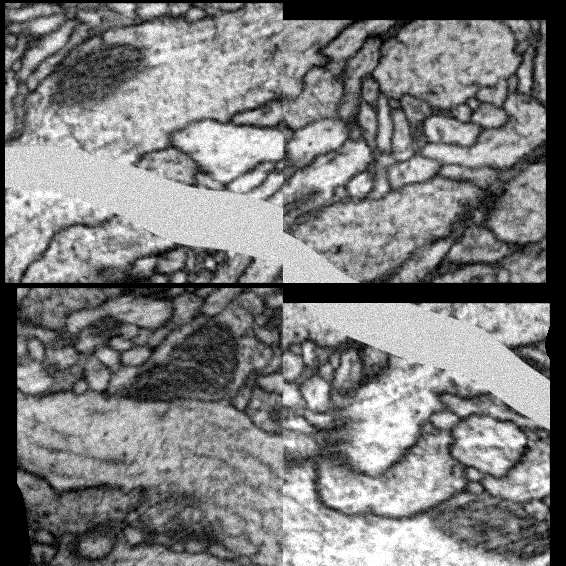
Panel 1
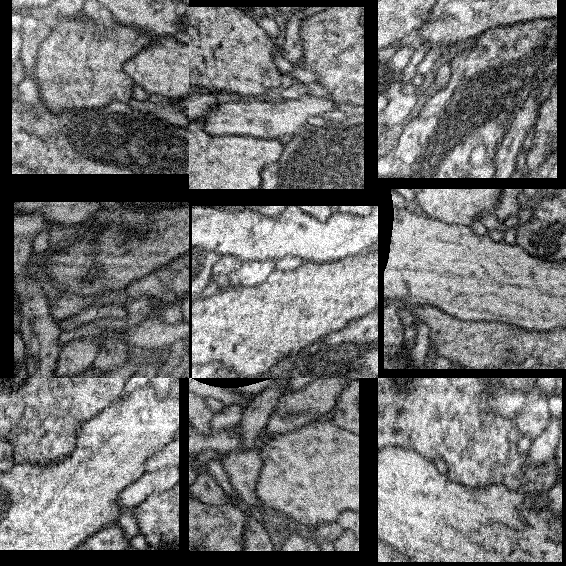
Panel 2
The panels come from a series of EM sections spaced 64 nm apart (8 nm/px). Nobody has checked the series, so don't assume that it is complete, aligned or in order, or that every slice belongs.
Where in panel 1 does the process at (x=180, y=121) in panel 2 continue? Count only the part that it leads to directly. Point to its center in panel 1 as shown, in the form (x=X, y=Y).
(x=538, y=509)

